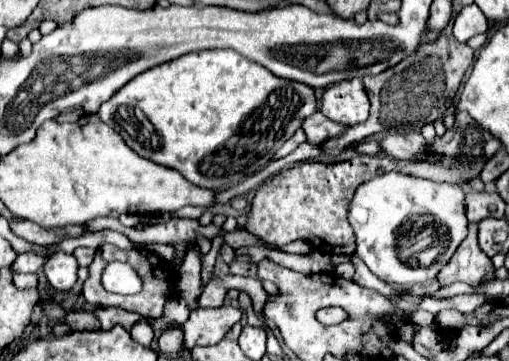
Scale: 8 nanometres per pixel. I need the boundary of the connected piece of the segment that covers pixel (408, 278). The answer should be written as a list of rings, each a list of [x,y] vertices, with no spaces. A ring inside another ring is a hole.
[[[385,173],[371,179],[359,185],[349,205],[349,223],[357,237],[355,255],[365,261],[371,273],[389,285],[411,287],[427,283],[427,279],[433,281],[467,235],[469,221],[465,217],[463,201],[465,193],[459,185],[433,183],[399,173]],[[405,221],[411,223],[405,233],[415,233],[415,241],[421,239],[421,247],[401,249],[401,237],[397,233],[403,233],[401,225]],[[423,237],[427,237],[427,241],[423,241]],[[431,239],[435,241],[431,243]]]

